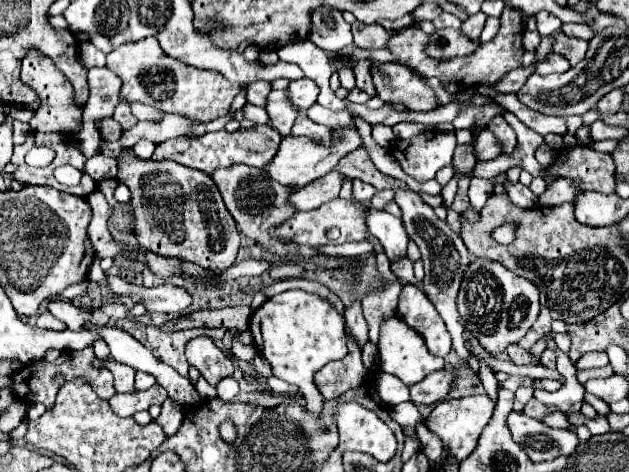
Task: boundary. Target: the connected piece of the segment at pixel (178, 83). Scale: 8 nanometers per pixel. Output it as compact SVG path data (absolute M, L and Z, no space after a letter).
M145 38L139 42L121 44L113 52L109 52L107 68L113 70L123 80L123 102L115 108L112 118L117 121L123 130L133 127L135 117L129 110L129 102L143 102L155 106L163 113L181 114L191 120L209 122L227 116L233 104L233 98L239 94L241 86L231 84L215 70L201 70L187 66L171 56L167 56L155 38Z

